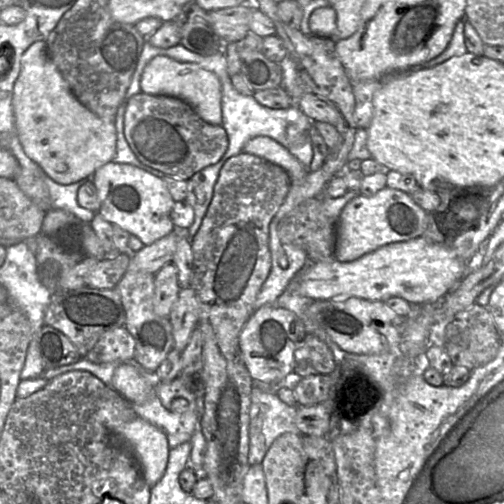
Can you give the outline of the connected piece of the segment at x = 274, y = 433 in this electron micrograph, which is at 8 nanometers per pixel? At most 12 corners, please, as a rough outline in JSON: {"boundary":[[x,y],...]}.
{"boundary":[[254,383],[249,422],[250,464],[262,461],[277,437],[300,433],[298,406],[277,386]]}

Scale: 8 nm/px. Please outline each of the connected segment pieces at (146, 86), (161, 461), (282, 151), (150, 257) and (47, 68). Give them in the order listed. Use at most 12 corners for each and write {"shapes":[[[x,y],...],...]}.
{"shapes":[[[157,55],[141,92],[188,103],[222,126],[219,78],[198,64]],[[137,416],[117,436],[148,485],[168,463],[165,432]],[[256,136],[242,152],[286,171],[291,182],[310,172],[290,151],[267,136]],[[175,229],[131,258],[127,271],[155,275],[172,263],[178,241],[188,230]],[[46,41],[22,56],[18,139],[56,183],[114,161],[114,122],[80,103]]]}

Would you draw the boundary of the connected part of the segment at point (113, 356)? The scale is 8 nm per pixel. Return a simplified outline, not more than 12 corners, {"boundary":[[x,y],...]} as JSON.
{"boundary":[[123,326],[104,333],[83,358],[130,360],[135,340]]}

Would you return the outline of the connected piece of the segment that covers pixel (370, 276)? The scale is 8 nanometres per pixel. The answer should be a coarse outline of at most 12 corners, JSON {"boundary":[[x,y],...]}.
{"boundary":[[418,237],[351,262],[308,263],[311,300],[442,300],[467,273]]}

